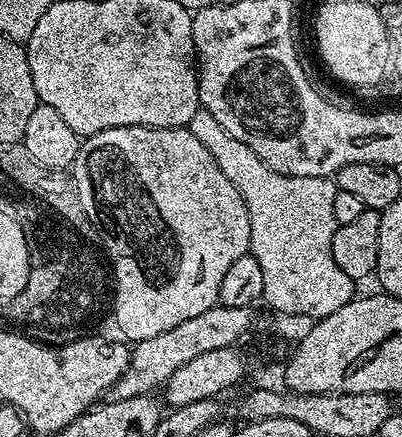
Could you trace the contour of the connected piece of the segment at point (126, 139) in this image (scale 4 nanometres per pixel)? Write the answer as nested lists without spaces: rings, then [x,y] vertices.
[[[117,127],[116,129],[104,129],[95,135],[87,135],[81,140],[78,156],[72,168],[72,178],[76,189],[80,193],[80,201],[88,213],[88,217],[98,229],[98,239],[114,266],[114,323],[123,340],[131,344],[140,341],[148,341],[148,337],[156,337],[159,333],[173,329],[175,325],[181,325],[204,313],[204,309],[212,309],[218,303],[220,293],[220,281],[224,273],[236,257],[244,257],[250,249],[250,214],[246,208],[246,202],[242,200],[242,194],[224,177],[220,165],[200,145],[200,141],[186,127]]]

